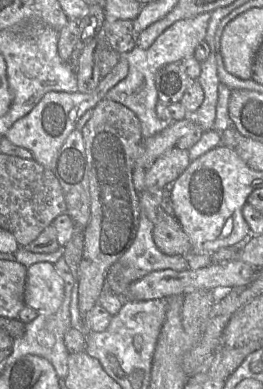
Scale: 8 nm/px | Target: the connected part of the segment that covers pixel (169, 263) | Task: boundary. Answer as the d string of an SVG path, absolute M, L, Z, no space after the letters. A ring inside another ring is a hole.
M150 204L140 210L139 228L130 248L118 260L124 266L134 269L134 281L153 272L171 269L188 269L185 256L167 255L155 244L153 239L154 221L150 217Z

